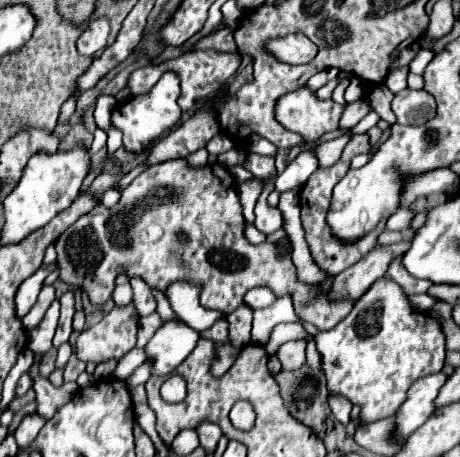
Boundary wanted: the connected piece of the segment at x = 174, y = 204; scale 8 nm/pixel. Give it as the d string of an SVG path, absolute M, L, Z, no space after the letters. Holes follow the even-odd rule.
M166 160L166 162L150 166L146 172L136 176L128 188L124 188L122 198L114 208L106 208L98 204L94 210L80 216L56 240L56 252L58 252L60 278L68 284L78 284L80 288L84 288L94 304L104 304L114 290L114 282L118 274L126 272L130 278L138 276L150 288L158 288L162 292L174 280L196 282L202 286L202 296L200 296L202 306L220 310L224 314L234 312L242 304L244 294L250 288L270 286L276 292L276 296L292 294L296 314L304 322L312 322L314 326L318 326L318 330L332 330L354 306L354 302L334 304L326 300L326 296L316 298L310 284L296 282L296 268L290 256L278 258L276 246L270 242L250 244L246 240L242 204L238 200L238 190L236 190L236 178L218 162L204 168L190 168L186 166L184 160ZM180 230L188 234L186 244L180 244L176 238Z

